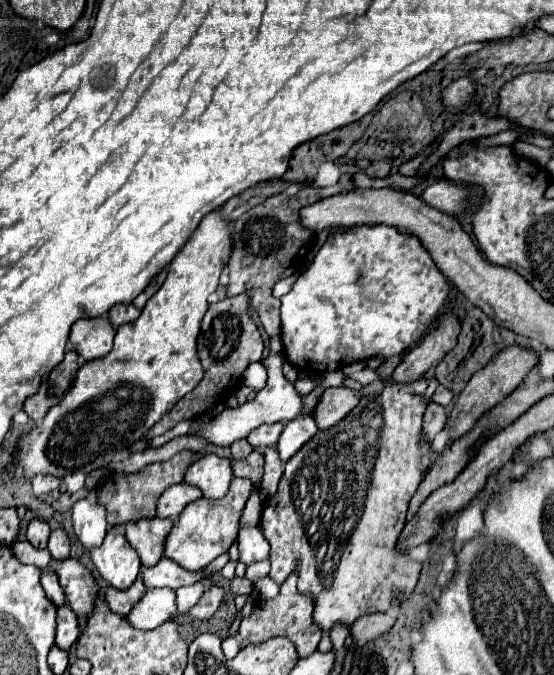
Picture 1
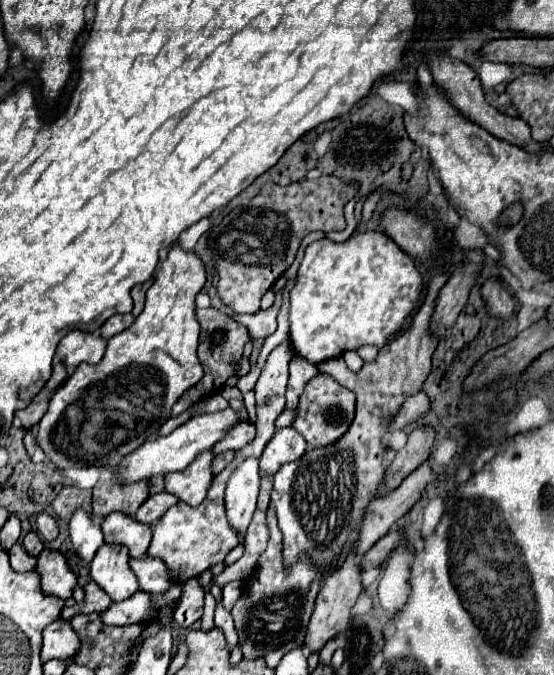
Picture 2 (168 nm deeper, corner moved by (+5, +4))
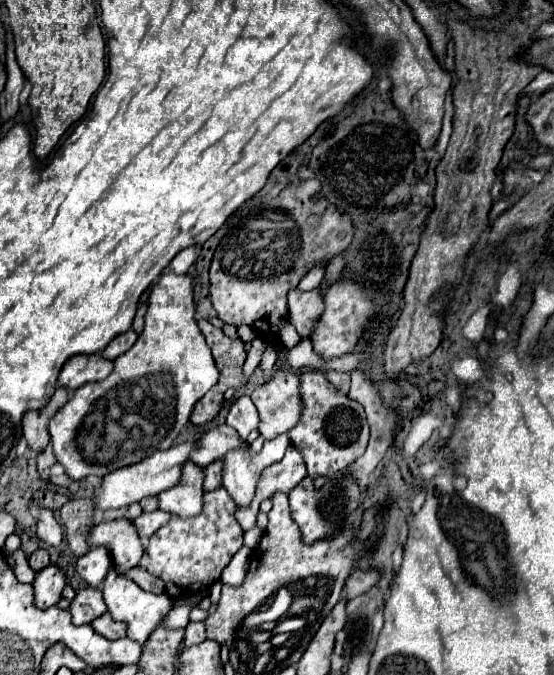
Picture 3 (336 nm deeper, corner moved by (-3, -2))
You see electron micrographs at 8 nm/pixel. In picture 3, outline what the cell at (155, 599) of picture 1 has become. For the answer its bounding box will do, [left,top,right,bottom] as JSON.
[90,612,126,640]

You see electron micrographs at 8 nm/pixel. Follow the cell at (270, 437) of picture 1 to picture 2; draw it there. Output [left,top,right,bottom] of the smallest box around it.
[212,422,256,454]

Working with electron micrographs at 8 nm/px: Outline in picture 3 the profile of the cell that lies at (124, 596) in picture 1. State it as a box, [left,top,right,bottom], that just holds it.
[70,588,106,626]

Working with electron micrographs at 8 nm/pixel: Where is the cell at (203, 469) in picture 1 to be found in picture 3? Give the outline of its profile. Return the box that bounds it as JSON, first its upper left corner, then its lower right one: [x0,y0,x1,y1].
[158,462,204,518]

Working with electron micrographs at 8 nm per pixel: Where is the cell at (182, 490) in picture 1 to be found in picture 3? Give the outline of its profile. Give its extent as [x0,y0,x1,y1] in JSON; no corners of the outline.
[134,510,170,538]

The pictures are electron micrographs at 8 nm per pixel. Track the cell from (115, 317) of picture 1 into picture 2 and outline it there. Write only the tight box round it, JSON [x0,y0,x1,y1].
[100,314,134,338]

